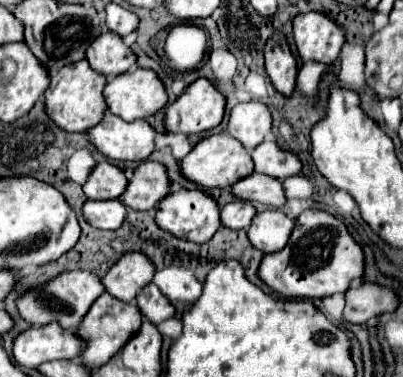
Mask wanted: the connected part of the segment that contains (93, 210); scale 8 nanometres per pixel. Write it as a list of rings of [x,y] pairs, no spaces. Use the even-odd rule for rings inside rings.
[[[86,200],[84,218],[100,230],[116,230],[122,226],[128,208],[118,200]]]

